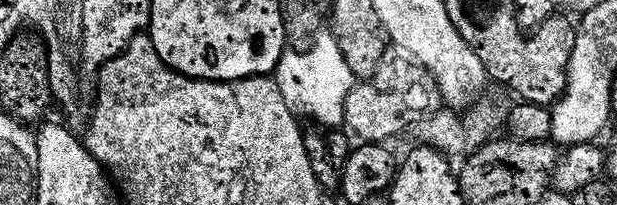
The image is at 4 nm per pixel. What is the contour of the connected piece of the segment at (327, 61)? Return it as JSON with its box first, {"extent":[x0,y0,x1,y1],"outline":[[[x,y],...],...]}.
{"extent":[273,31,353,127],"outline":[[[321,31],[306,47],[284,48],[281,59],[275,64],[273,74],[285,103],[296,114],[312,117],[312,122],[323,127],[339,127],[344,124],[345,101],[351,91],[353,78],[349,63],[337,47],[337,39],[329,31]]]}

